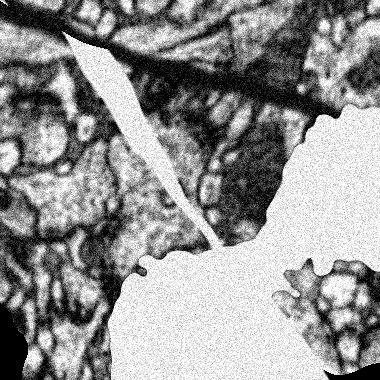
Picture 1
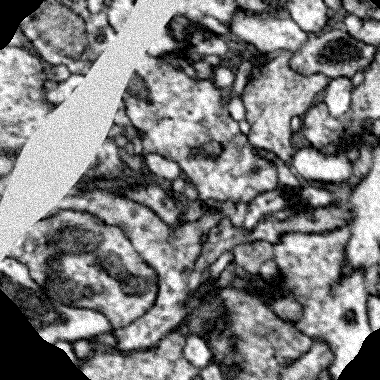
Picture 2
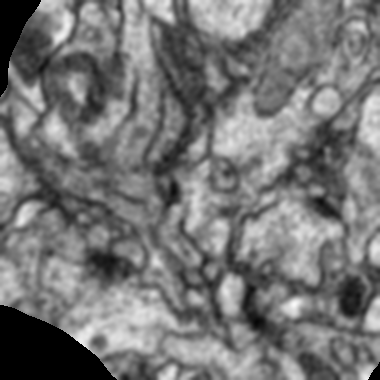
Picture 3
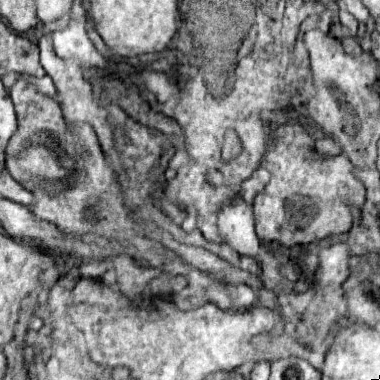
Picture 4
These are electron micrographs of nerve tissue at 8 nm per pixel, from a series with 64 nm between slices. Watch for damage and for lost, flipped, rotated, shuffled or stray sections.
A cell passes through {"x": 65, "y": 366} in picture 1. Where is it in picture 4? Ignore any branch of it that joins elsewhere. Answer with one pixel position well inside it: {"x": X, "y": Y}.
{"x": 345, "y": 103}

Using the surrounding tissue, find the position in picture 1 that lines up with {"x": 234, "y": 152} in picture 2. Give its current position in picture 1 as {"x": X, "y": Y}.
{"x": 142, "y": 185}

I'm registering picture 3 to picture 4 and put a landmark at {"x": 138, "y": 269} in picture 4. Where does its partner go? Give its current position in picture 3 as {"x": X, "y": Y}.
{"x": 109, "y": 224}

